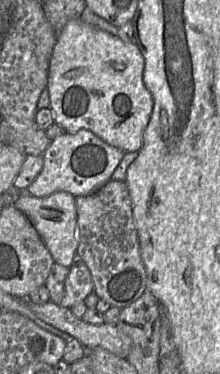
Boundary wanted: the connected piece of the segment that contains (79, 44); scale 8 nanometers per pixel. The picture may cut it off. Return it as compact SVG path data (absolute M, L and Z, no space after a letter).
M80 18L71 19L57 34L57 40L53 48L48 68L47 90L50 97L50 109L53 111L54 122L66 130L66 133L74 134L81 129L91 131L105 143L114 146L125 153L139 151L142 147L144 131L150 121L153 111L153 98L143 81L144 57L135 42L125 43L117 36L98 29L83 22Z

